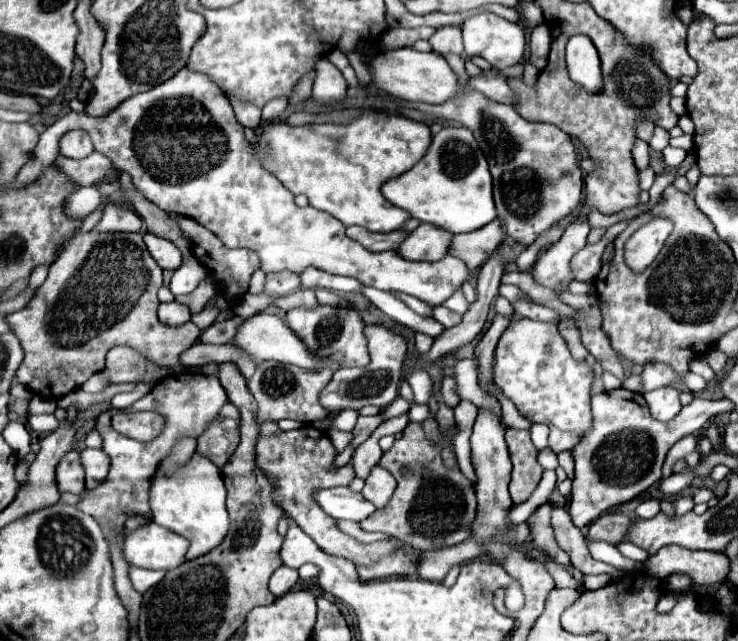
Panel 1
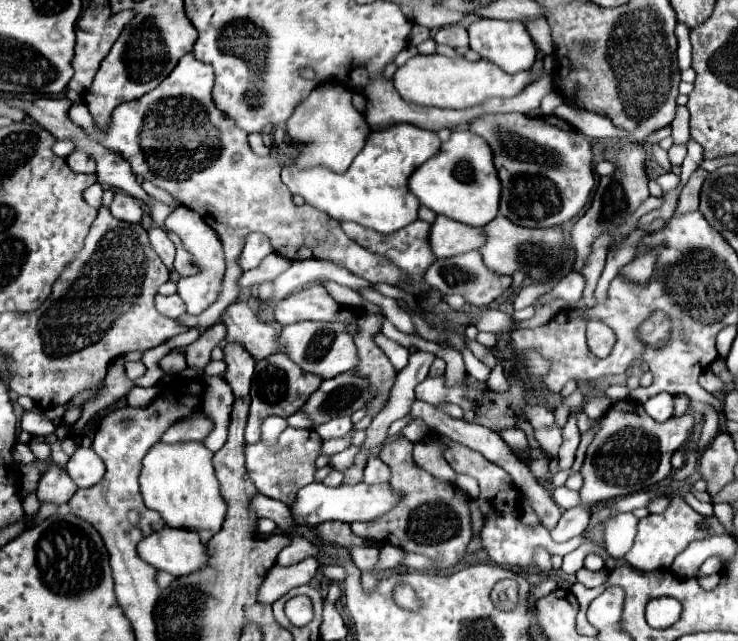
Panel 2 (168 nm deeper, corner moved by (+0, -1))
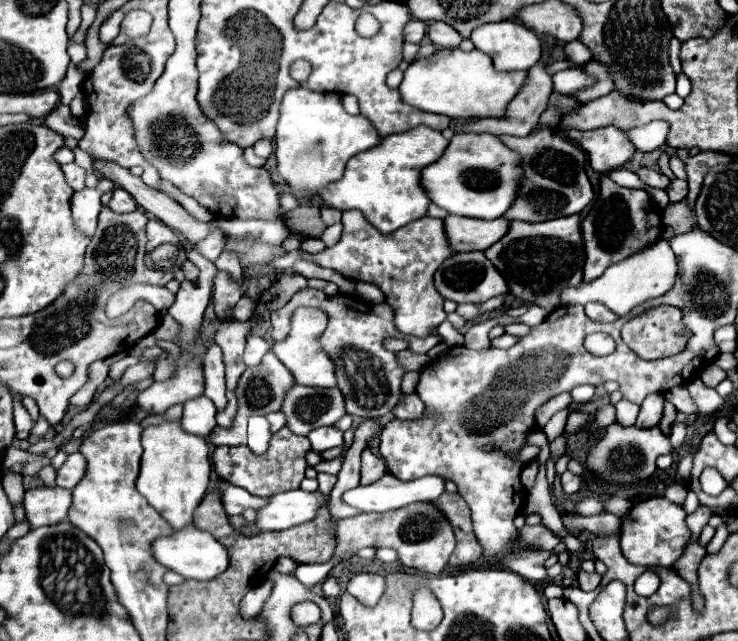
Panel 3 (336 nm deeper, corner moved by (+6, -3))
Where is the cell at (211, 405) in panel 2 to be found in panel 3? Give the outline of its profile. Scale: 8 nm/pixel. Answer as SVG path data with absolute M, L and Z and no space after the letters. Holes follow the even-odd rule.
M211 344L205 354L205 396L221 410L227 404L225 398L225 368L221 360L221 348Z

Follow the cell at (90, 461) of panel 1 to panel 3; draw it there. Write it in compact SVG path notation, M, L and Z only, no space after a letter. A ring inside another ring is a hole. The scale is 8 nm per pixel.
M79 452L69 454L61 470L57 470L57 486L71 490L79 484L81 476L85 476L85 458Z

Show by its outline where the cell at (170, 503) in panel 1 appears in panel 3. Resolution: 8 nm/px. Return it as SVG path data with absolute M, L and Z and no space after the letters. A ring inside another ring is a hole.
M161 422L147 426L141 434L141 474L137 480L137 490L147 498L147 502L175 528L185 528L193 522L193 512L203 500L209 486L211 462L209 444L205 438L187 434L181 422Z

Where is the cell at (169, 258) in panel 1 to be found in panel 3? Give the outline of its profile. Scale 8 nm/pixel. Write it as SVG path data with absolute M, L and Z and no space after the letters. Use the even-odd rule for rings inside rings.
M151 218L147 222L147 252L155 250L159 244L165 244L165 242L171 242L175 246L181 246L181 238L175 230L171 230L169 226L165 226L161 220L157 218Z

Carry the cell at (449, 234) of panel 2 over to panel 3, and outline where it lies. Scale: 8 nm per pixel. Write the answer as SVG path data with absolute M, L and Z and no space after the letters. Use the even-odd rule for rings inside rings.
M447 216L445 230L451 246L457 252L469 250L487 250L491 244L501 240L509 230L511 220L495 218L495 220L479 220L467 216Z

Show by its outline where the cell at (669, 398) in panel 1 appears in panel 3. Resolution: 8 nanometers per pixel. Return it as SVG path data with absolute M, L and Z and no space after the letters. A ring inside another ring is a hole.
M661 394L647 396L643 400L643 404L641 404L641 410L639 410L635 426L639 426L639 428L653 428L653 426L657 426L661 416L663 416L663 404L665 404L665 398Z

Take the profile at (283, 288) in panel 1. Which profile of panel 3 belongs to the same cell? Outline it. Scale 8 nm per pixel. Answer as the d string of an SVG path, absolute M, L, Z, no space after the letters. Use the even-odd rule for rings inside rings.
M243 296L243 298L229 310L229 316L235 318L235 320L249 320L251 314L253 314L253 308L255 308L255 300Z

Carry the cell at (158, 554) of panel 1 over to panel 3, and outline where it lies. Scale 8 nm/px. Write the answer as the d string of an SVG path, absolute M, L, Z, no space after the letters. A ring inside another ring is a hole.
M193 524L173 532L171 536L157 538L153 542L153 556L169 570L181 574L183 578L193 578L193 580L213 580L229 568L227 548L221 542L217 542L209 532L199 530Z

